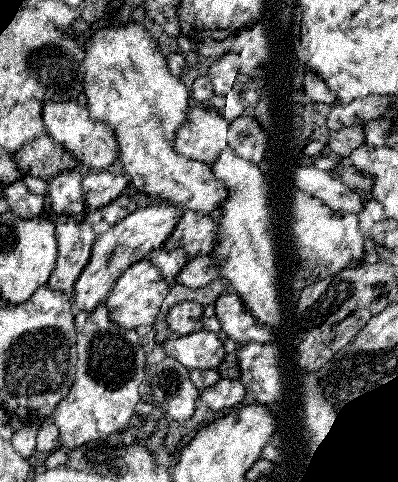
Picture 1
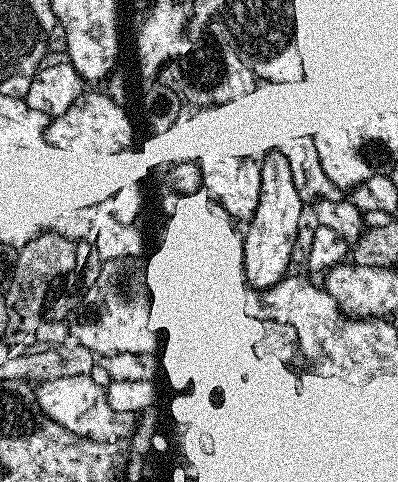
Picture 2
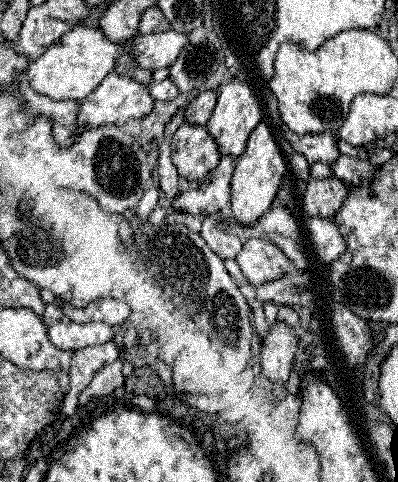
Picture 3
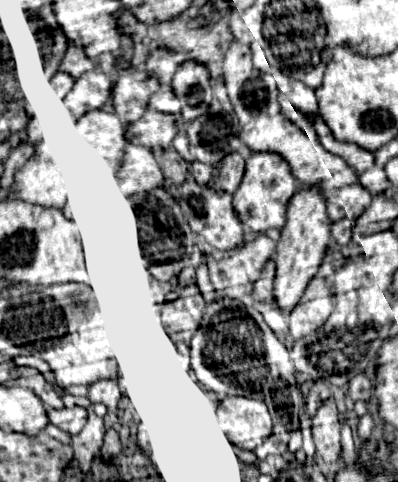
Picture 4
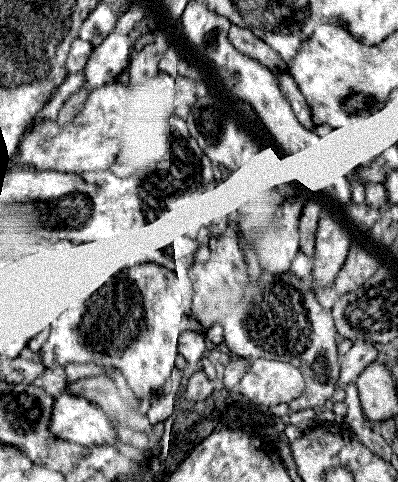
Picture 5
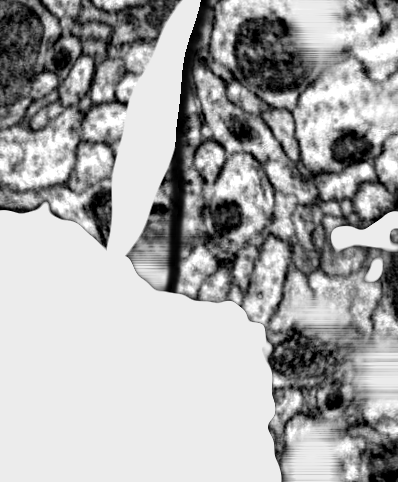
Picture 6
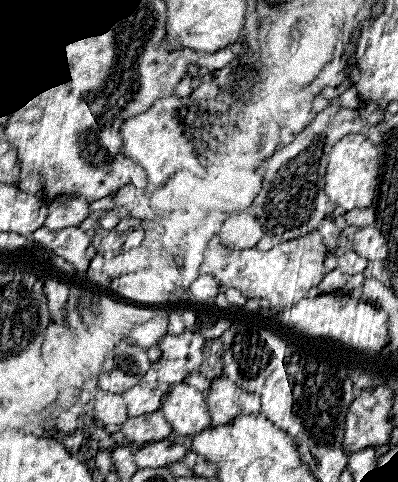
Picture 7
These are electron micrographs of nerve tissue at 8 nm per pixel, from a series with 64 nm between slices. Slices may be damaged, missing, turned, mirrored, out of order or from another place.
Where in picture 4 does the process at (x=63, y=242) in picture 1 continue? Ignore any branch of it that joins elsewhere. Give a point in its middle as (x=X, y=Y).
(x=295, y=93)

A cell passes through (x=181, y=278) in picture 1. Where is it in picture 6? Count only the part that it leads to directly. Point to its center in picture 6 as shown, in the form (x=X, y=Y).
(x=211, y=157)

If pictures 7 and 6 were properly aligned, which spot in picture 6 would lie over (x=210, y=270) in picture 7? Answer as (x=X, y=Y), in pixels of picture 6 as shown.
(x=198, y=254)

